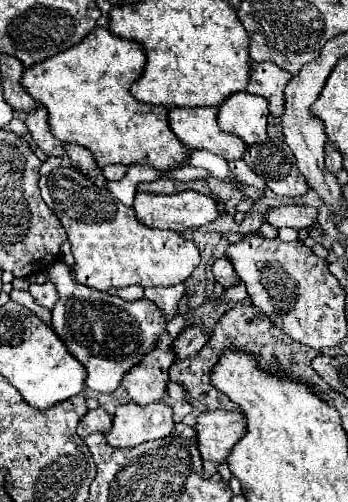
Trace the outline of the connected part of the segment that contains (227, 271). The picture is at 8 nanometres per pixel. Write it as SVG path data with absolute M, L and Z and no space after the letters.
M225 256L219 258L219 260L215 260L215 264L213 264L211 270L213 270L215 280L217 280L223 288L229 288L229 286L237 286L237 284L239 284L239 276L235 274L231 262L229 262Z

